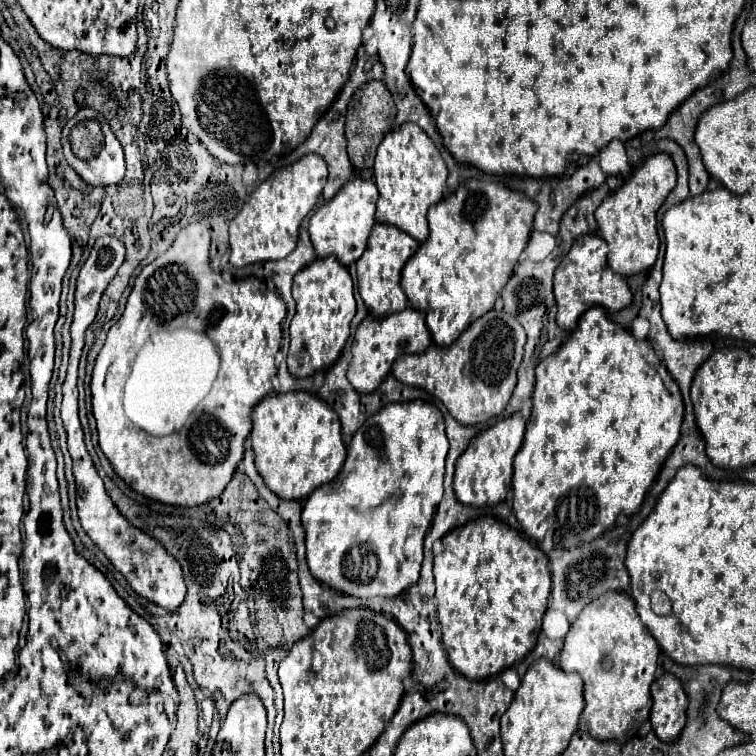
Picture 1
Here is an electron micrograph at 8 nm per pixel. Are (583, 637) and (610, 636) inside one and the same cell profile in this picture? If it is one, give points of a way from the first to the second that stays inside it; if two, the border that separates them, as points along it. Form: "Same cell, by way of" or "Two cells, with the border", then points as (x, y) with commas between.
Same cell, by way of (596, 633)

